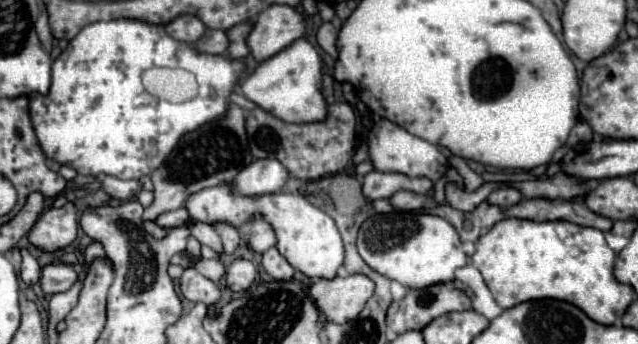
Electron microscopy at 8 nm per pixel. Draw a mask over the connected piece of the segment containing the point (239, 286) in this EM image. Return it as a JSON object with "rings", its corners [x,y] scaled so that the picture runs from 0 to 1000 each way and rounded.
{"rings":[[[370,753],[357,782],[354,782],[354,823],[357,840],[367,852],[389,846],[392,828],[398,823],[404,799],[404,782],[395,770],[395,759],[386,753]]]}

